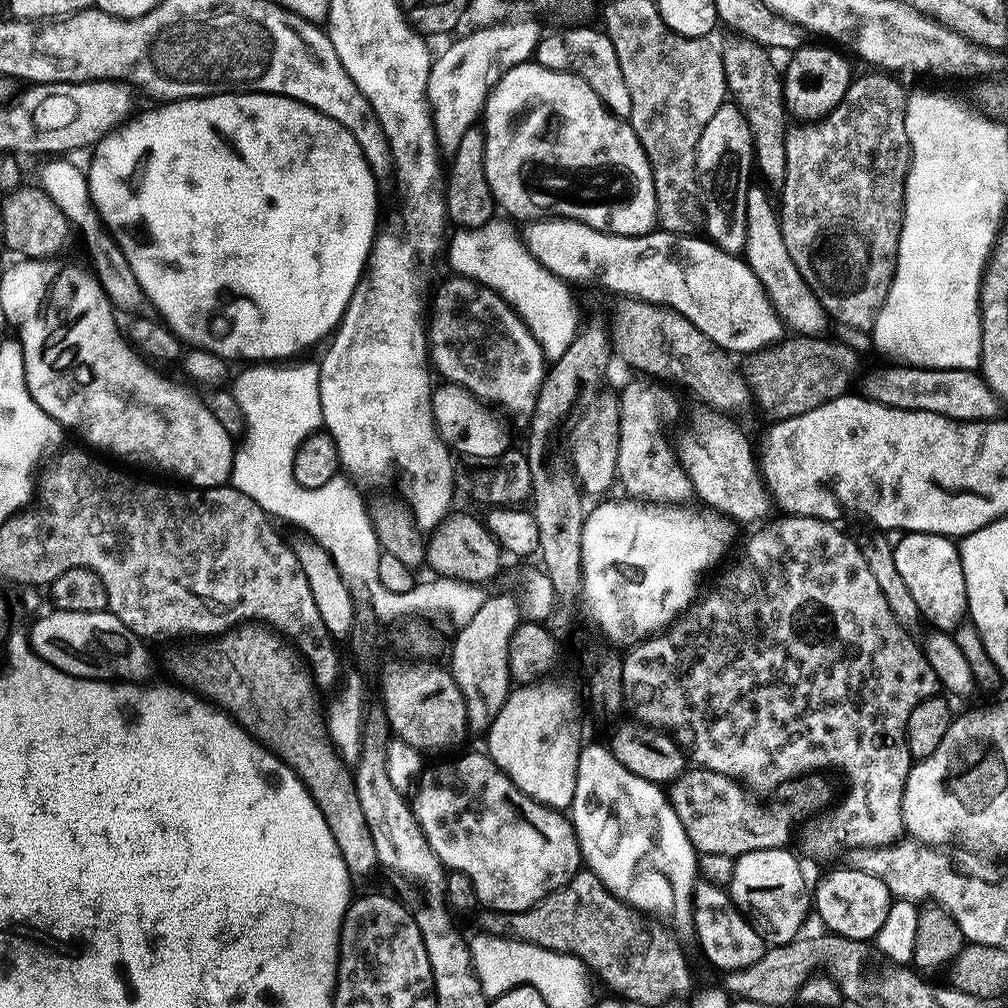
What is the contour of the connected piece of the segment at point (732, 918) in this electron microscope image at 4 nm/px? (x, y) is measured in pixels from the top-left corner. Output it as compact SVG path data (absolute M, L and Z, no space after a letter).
M697 883L692 897L692 916L695 939L700 939L701 950L714 967L724 972L740 972L743 968L754 967L763 958L765 937L758 931L757 925L732 903L731 895L723 887Z

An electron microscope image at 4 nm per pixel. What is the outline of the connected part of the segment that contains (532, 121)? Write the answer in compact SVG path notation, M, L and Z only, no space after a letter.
M535 62L515 64L500 73L495 84L492 85L482 113L482 131L486 142L486 178L492 191L493 201L500 204L509 212L509 217L517 216L523 222L537 222L540 220L576 220L599 232L609 232L617 236L644 236L657 227L656 195L654 194L654 178L652 167L634 134L631 123L627 119L615 116L608 111L608 107L594 94L589 84L576 76L573 72L559 72L544 68Z

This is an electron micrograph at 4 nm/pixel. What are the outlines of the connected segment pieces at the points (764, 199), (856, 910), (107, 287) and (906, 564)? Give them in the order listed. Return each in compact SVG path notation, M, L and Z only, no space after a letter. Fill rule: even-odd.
M756 184L749 185L747 192L747 234L744 243L744 259L751 272L758 278L768 296L772 308L787 329L797 335L821 335L828 323L828 315L818 302L816 293L805 283L794 266L793 259L782 241L781 228L775 203L767 192Z
M859 867L840 868L832 872L816 888L816 912L820 920L837 937L864 942L871 941L882 930L893 902L886 884Z
M54 158L48 163L40 174L40 186L44 189L55 205L62 210L63 214L69 220L69 223L82 230L86 248L92 260L92 270L96 273L97 280L102 285L105 294L111 301L113 309L121 313L134 314L141 311L141 306L145 305L146 297L141 290L141 284L137 280L136 272L128 260L125 249L121 249L113 240L113 235L108 232L99 220L96 209L89 198L88 179L85 171L66 161L66 158Z
M913 530L899 537L893 547L894 565L902 576L910 597L914 598L921 617L929 620L937 632L955 633L965 623L968 611L966 594L966 569L960 561L960 552L947 536L935 536L933 532Z

